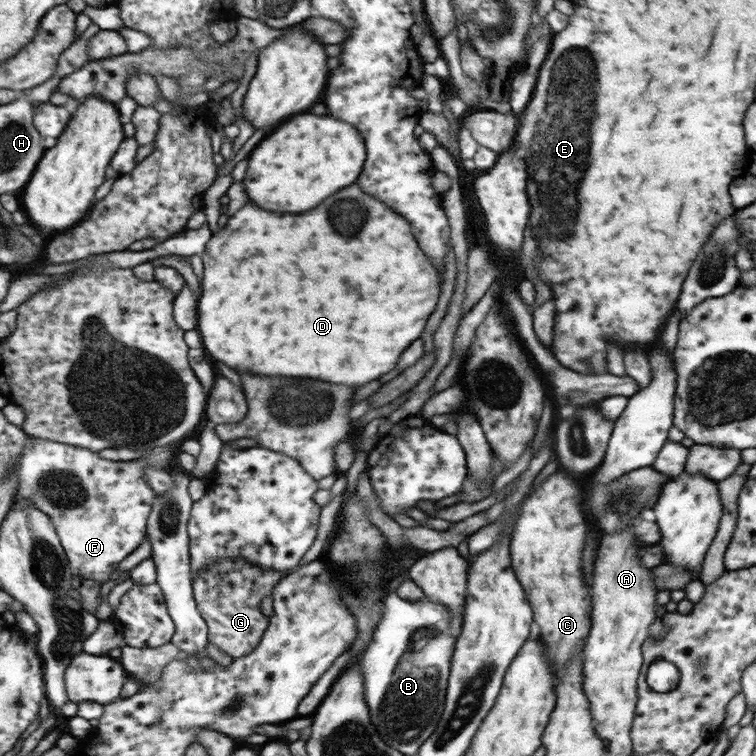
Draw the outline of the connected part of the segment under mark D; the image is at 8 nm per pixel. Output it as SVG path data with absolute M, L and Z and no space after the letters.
M356 184L354 188L346 188L346 192L338 192L338 196L330 196L322 208L314 208L314 212L290 214L280 216L274 212L264 212L256 206L244 206L228 219L228 224L214 232L206 245L206 250L200 254L204 265L202 290L197 304L197 330L203 338L202 351L211 358L218 358L218 362L226 364L228 368L236 370L238 374L254 374L256 376L286 376L286 378L314 378L332 384L342 384L348 388L360 388L372 380L378 380L382 374L392 370L400 358L400 354L420 338L428 316L434 312L440 288L438 279L440 274L434 270L434 264L428 262L430 256L422 254L412 234L412 224L404 220L404 216L392 212L386 204L374 200L372 196L364 194Z

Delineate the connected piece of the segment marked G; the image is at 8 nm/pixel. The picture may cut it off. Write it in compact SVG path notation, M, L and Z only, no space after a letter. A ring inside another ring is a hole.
M222 558L204 572L191 572L193 595L198 612L206 621L209 642L234 658L252 653L269 621L260 610L260 603L264 597L272 596L276 583L290 570L264 570L240 558Z

